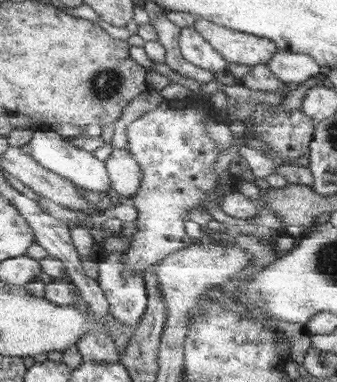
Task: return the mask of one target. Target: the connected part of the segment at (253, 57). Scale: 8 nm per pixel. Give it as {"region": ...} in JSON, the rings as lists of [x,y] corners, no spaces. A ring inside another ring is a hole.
{"region":[[[198,19],[194,28],[230,63],[251,68],[257,65],[269,65],[275,54],[281,51],[276,43],[269,39],[234,31],[207,19]]]}

